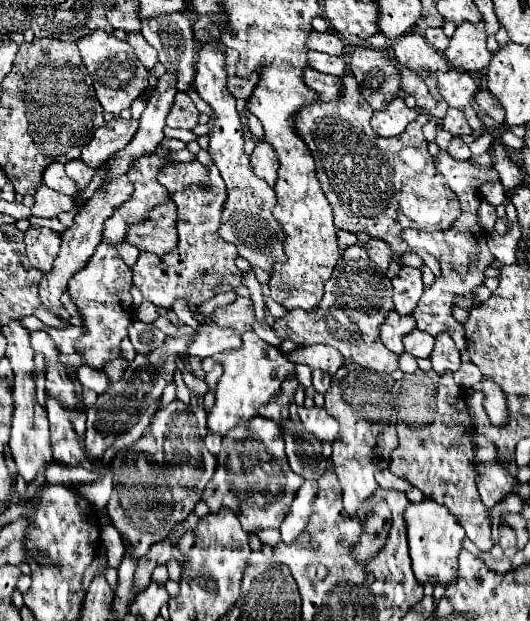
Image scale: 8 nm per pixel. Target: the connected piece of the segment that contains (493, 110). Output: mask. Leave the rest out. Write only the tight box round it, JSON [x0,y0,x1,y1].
[476,92,502,124]

